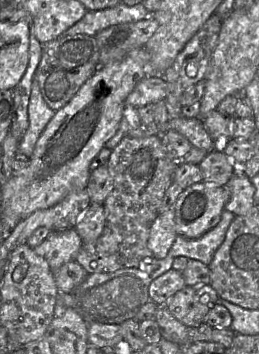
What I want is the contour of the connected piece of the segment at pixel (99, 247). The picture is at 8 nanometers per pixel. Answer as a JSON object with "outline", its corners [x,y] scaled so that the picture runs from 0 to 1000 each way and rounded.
{"outline":[[[486,381],[432,424],[413,466],[440,506],[440,534],[402,571],[402,650],[367,684],[320,686],[290,732],[344,774],[529,754],[556,729],[595,726],[568,689],[579,644],[629,593],[629,562],[687,463],[618,381]]]}

